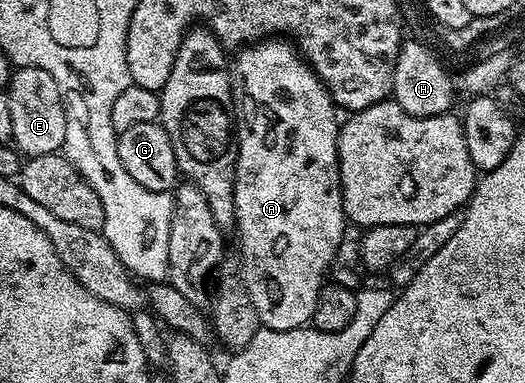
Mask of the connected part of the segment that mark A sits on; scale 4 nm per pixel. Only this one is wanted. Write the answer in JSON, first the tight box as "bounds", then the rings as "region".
{"bounds":[232,38,348,326],"region":[[[270,38],[243,47],[233,57],[232,72],[242,79],[242,85],[236,88],[236,139],[238,141],[238,157],[234,171],[234,202],[236,204],[236,236],[242,239],[242,272],[240,279],[246,285],[252,298],[252,306],[256,306],[256,314],[263,326],[306,326],[314,319],[316,302],[324,287],[324,277],[333,265],[334,255],[340,246],[342,236],[348,231],[346,212],[342,209],[342,183],[338,169],[338,130],[340,116],[336,111],[330,92],[323,86],[322,80],[314,75],[310,65],[302,58],[301,52],[293,43],[283,42],[278,38]]]}

